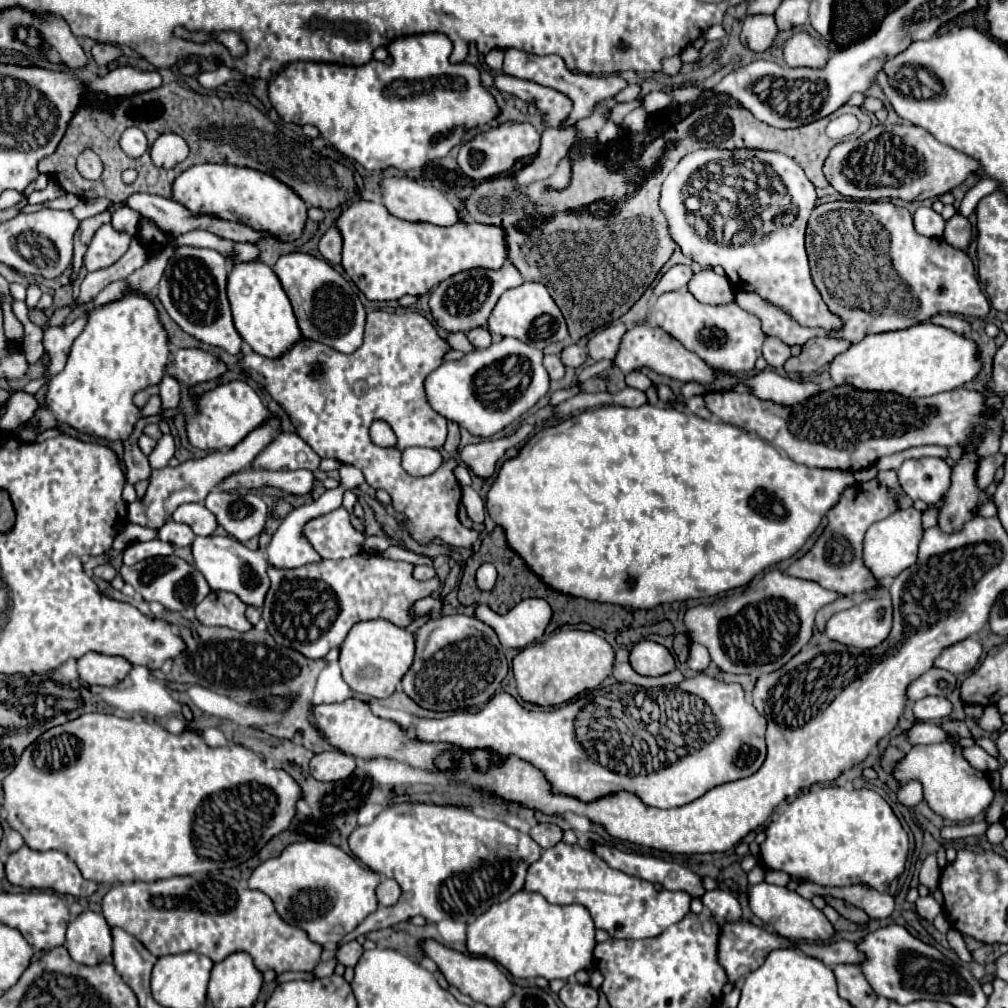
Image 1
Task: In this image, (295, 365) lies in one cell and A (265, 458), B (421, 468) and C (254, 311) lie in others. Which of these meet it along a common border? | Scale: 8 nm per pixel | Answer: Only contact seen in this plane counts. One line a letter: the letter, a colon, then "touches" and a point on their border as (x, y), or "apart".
A: touches (308, 444)
B: touches (409, 473)
C: touches (280, 355)

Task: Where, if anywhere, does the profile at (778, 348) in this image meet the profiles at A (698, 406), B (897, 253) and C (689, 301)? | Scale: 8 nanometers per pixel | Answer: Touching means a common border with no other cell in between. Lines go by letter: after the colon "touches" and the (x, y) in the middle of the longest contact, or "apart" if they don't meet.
A: apart
B: touches (779, 339)
C: touches (762, 345)

